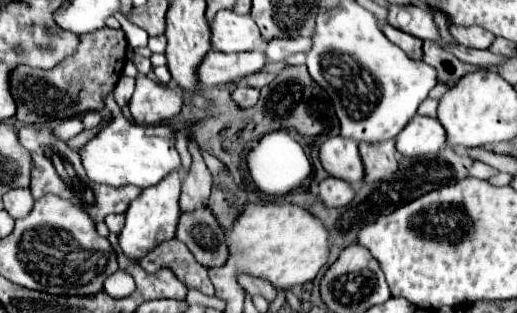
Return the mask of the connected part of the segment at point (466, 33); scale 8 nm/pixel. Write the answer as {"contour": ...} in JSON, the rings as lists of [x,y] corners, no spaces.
{"contour":[[[453,26],[451,34],[459,44],[469,48],[489,48],[495,40],[495,36],[489,34],[487,30],[481,30],[481,26],[469,26],[469,28]]]}

